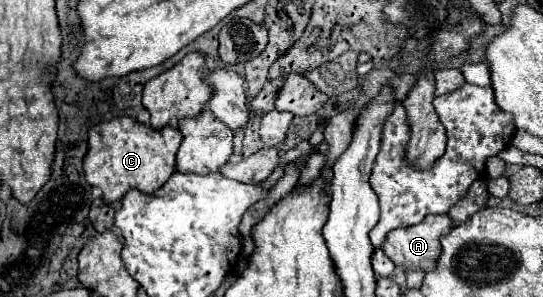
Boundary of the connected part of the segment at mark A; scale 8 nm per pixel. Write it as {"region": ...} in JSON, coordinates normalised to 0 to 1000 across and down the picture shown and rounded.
{"region":[[[827,721],[783,727],[783,741],[775,754],[761,754],[761,761],[750,761],[750,768],[727,768],[720,788],[713,788],[702,842],[746,923],[757,902],[775,902],[779,916],[797,916],[805,902],[805,882],[808,882],[808,862],[812,862],[812,842],[816,842],[812,801],[823,795],[831,774],[834,774],[834,747],[831,747]]]}

